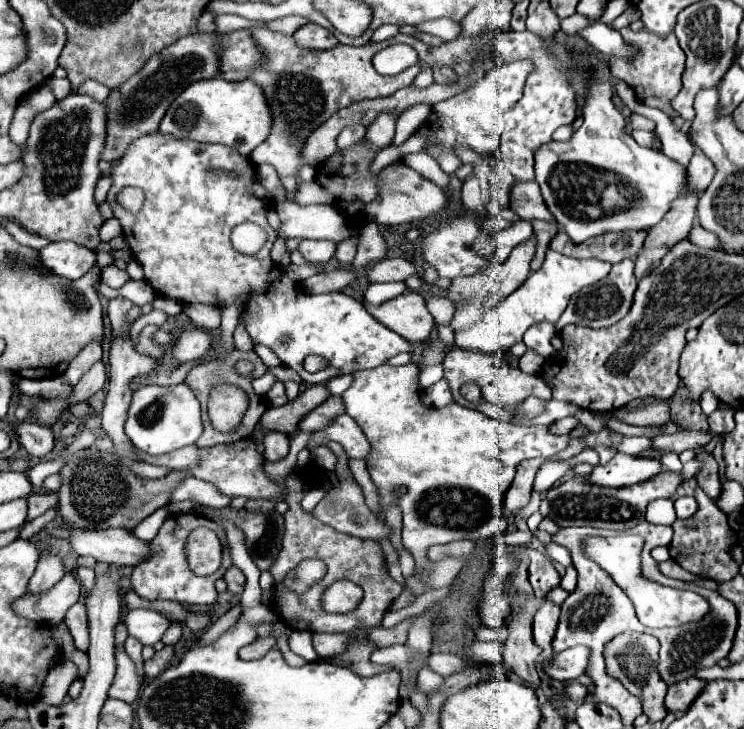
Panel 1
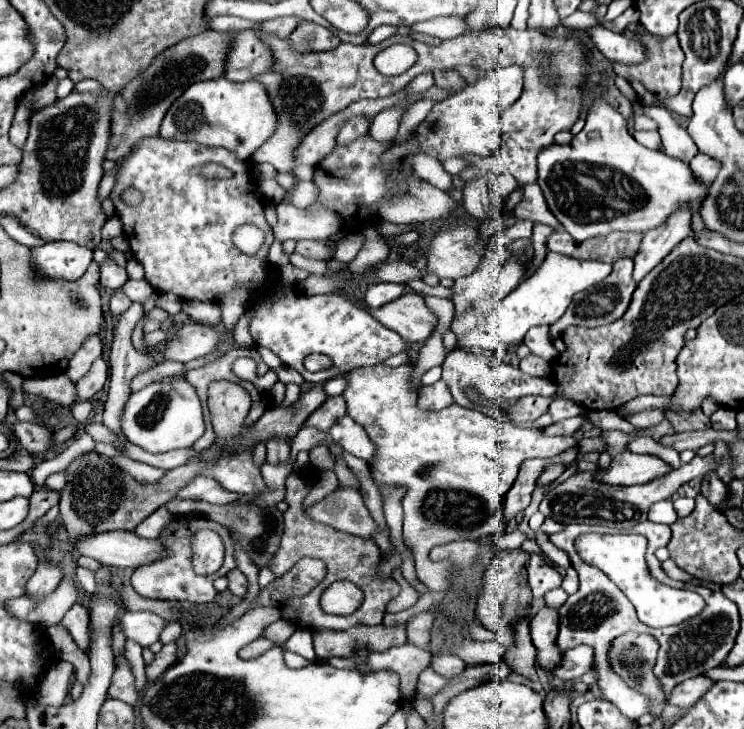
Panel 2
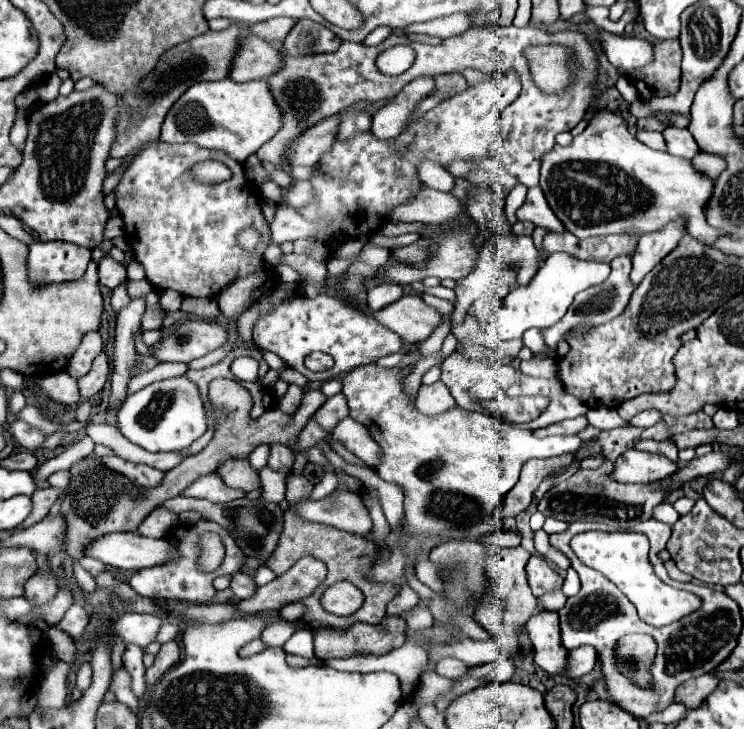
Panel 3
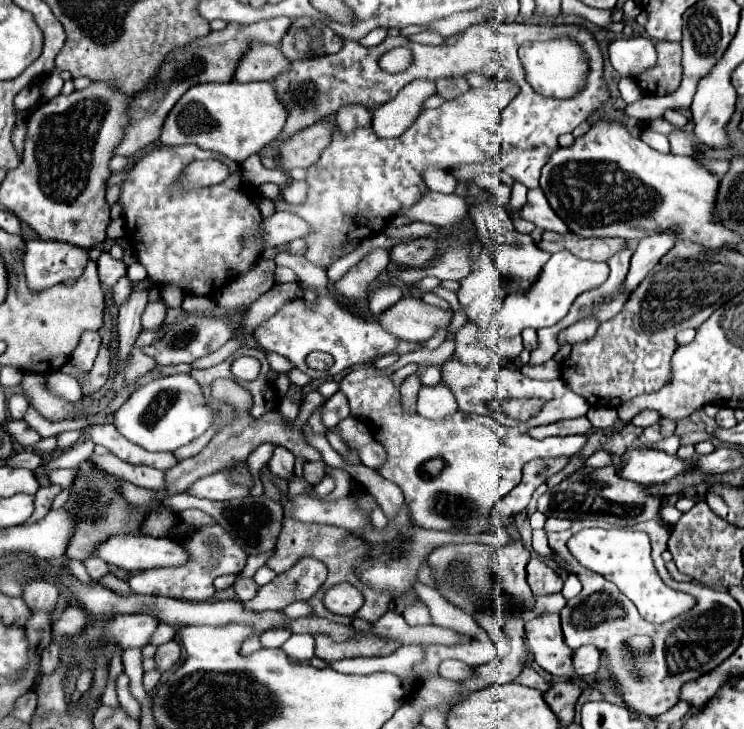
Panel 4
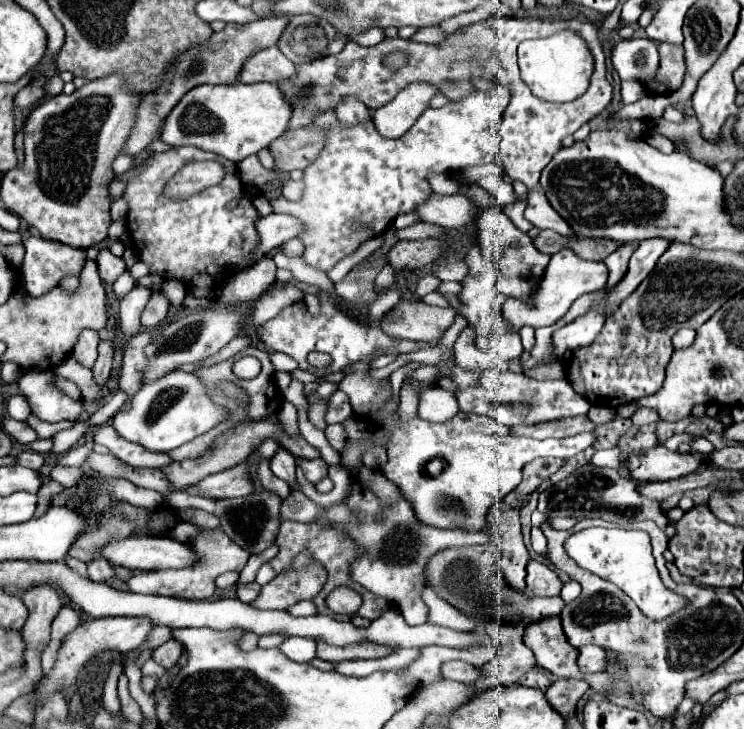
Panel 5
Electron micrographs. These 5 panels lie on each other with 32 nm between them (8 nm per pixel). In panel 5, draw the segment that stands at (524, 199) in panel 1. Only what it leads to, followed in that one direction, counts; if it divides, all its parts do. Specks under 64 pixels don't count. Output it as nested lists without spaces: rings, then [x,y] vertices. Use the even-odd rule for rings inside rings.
[[[540,190],[538,192],[530,192],[530,196],[528,196],[528,208],[526,208],[524,216],[526,216],[526,220],[532,226],[536,226],[540,230],[548,228],[548,230],[554,230],[554,232],[558,232],[558,234],[562,234],[566,238],[574,236],[570,224],[548,204],[546,196]]]

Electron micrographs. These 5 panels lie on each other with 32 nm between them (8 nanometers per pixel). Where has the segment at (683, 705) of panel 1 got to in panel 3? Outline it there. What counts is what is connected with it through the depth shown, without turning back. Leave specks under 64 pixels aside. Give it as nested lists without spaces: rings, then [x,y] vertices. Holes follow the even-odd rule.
[[[712,672],[692,678],[676,690],[676,702],[682,702],[688,710],[696,708],[700,704],[700,700],[704,700],[704,696],[708,696],[712,692],[712,688],[716,688],[718,682],[720,682],[720,678],[714,676]]]

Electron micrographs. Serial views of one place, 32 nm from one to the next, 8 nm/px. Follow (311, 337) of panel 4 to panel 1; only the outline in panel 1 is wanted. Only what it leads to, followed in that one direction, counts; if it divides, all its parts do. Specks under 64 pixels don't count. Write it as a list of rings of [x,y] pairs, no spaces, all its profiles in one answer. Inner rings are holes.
[[[160,132],[142,136],[130,144],[126,154],[118,162],[114,162],[112,188],[108,192],[108,202],[112,204],[114,216],[122,224],[124,238],[130,244],[134,258],[144,268],[148,284],[160,296],[172,296],[186,304],[202,302],[210,306],[224,306],[228,302],[240,300],[244,304],[242,318],[246,320],[246,328],[252,340],[256,344],[262,344],[274,350],[274,354],[282,360],[282,364],[294,368],[302,376],[302,380],[308,384],[322,384],[322,382],[328,382],[330,378],[350,374],[354,370],[376,368],[400,352],[412,352],[412,346],[406,340],[402,340],[396,332],[388,330],[376,318],[372,318],[358,300],[342,292],[330,292],[330,294],[318,294],[318,296],[306,294],[296,282],[292,282],[284,272],[280,272],[274,266],[274,262],[270,260],[270,248],[276,240],[276,232],[270,228],[266,220],[266,210],[270,206],[270,200],[262,184],[256,180],[256,172],[250,166],[250,158],[240,156],[232,148],[226,148],[222,144],[206,146],[194,140],[178,140],[174,136],[164,136]],[[208,168],[214,168],[214,172]],[[218,170],[236,172],[236,176],[232,178]],[[126,186],[136,186],[144,192],[144,204],[140,212],[136,214],[124,210],[116,202],[118,192]],[[242,222],[260,224],[268,234],[266,244],[256,256],[240,254],[238,250],[234,250],[230,242],[230,234],[234,226]],[[284,336],[288,336],[286,342],[282,340]],[[308,354],[324,356],[330,362],[330,366],[316,374],[308,374],[302,368],[302,360]]]

